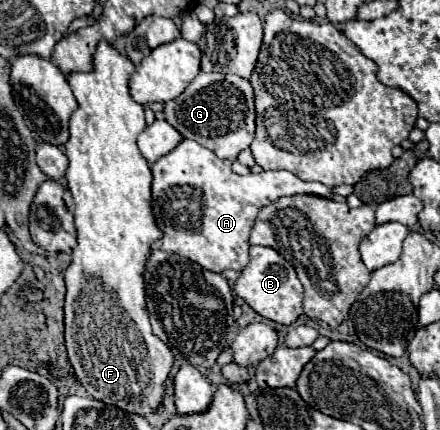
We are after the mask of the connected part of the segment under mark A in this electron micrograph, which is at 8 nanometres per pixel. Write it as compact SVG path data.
M186 138L172 152L154 162L150 170L154 178L152 208L158 228L164 232L152 248L184 256L212 272L222 272L226 268L240 270L248 264L248 232L262 206L282 196L296 194L334 196L332 188L320 182L304 182L288 170L264 170L260 174L238 176L212 150Z

